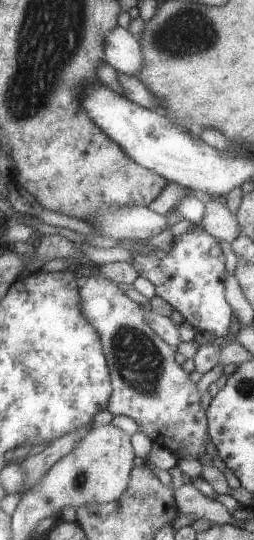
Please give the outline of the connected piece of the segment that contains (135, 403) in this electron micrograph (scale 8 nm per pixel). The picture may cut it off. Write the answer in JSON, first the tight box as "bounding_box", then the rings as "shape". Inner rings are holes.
{"bounding_box":[81,274,210,461],"shape":[[[103,274],[89,277],[81,287],[81,312],[101,334],[112,376],[114,391],[108,409],[114,416],[123,414],[131,417],[139,425],[139,431],[144,431],[158,445],[167,447],[178,461],[183,458],[198,460],[205,452],[205,440],[210,437],[207,400],[205,396],[199,396],[196,384],[191,382],[189,374],[183,371],[181,362],[175,358],[177,349],[167,344],[153,327],[149,326],[149,318],[143,310],[143,305],[133,302],[125,293],[116,282]]]}

